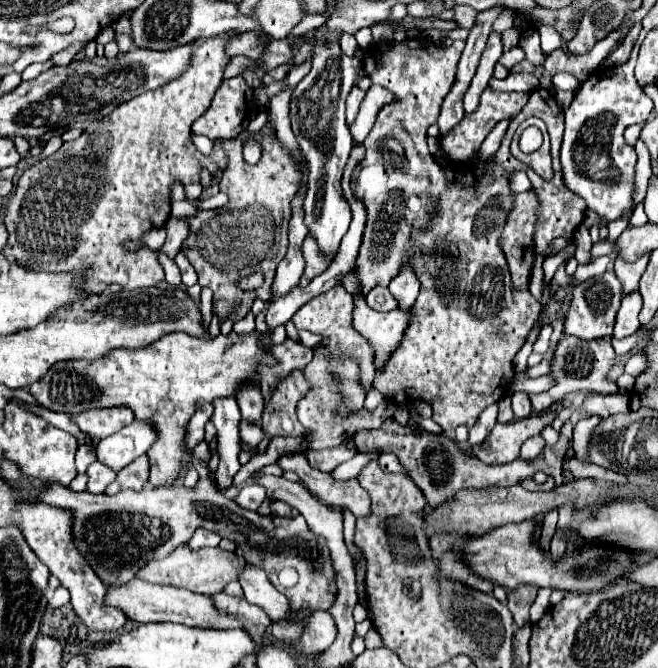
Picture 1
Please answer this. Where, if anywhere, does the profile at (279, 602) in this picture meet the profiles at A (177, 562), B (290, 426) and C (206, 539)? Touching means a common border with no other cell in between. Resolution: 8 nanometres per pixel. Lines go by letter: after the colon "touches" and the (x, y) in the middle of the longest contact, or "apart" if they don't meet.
A: touches (240, 569)
B: apart
C: apart

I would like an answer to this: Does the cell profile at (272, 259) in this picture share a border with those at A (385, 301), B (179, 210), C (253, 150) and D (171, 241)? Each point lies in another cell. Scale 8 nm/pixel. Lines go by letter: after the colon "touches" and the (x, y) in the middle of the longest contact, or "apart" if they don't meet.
A: apart
B: touches (191, 215)
C: touches (242, 148)
D: touches (186, 234)

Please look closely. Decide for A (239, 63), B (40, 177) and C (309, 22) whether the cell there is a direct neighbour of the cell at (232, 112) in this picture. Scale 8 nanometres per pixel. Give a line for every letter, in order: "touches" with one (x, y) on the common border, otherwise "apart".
A: touches (231, 77)
B: touches (207, 109)
C: apart

